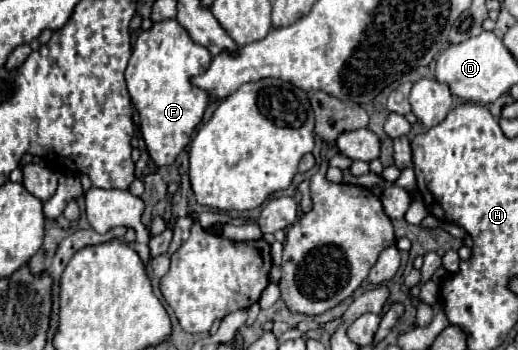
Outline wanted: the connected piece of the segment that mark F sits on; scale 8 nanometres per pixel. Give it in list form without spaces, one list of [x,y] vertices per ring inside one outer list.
[[[177,19],[153,23],[151,29],[139,33],[129,59],[125,79],[131,101],[139,115],[143,139],[149,157],[157,167],[175,163],[177,155],[187,147],[193,129],[201,123],[209,105],[209,93],[191,83],[193,77],[205,73],[211,65],[211,53],[195,43]]]

